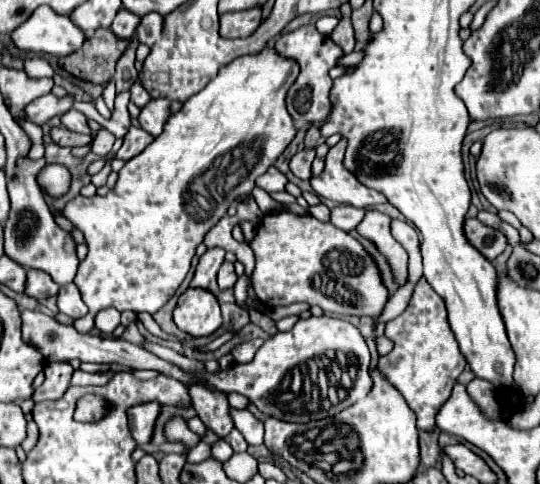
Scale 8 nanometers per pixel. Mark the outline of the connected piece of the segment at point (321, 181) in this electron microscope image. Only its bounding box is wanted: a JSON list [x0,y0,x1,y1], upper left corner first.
[311,140,387,208]

